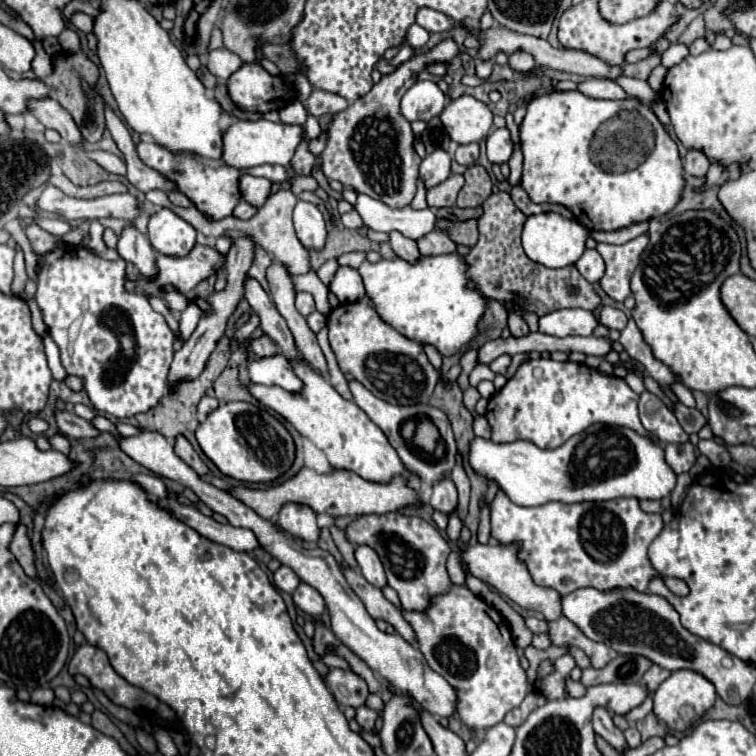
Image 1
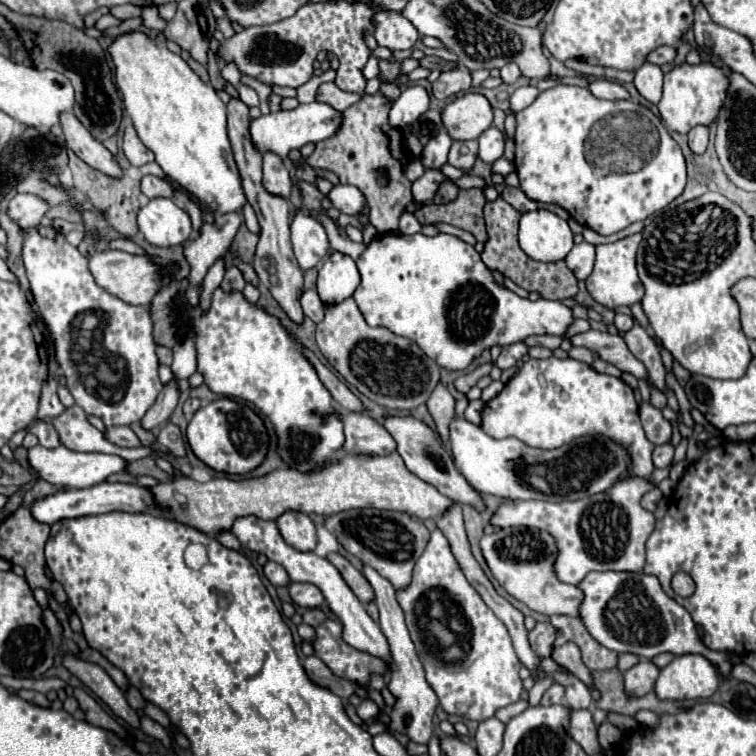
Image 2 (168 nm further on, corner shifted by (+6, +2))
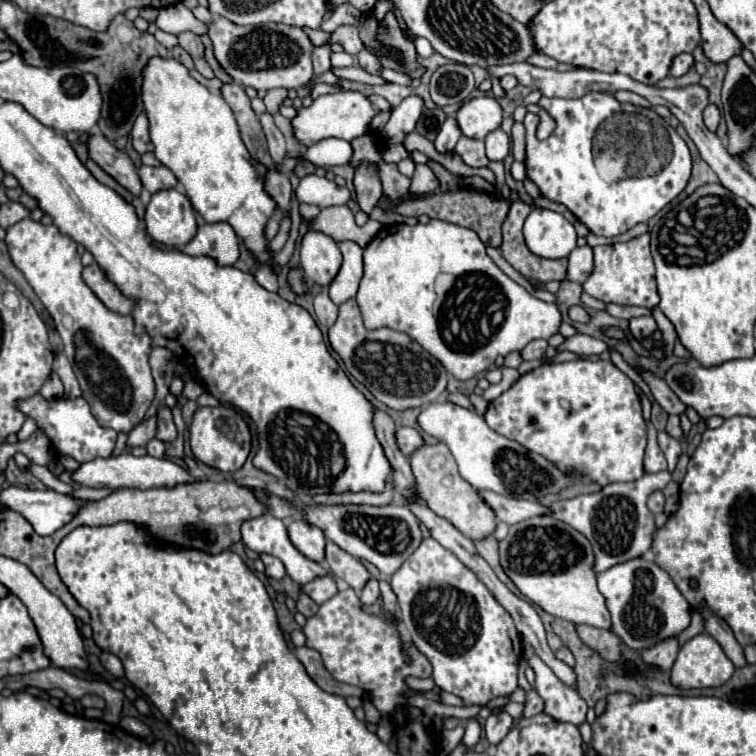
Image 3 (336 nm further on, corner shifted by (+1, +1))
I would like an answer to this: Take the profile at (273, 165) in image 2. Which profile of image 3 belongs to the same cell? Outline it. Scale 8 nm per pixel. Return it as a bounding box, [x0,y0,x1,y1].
[260,114,286,166]

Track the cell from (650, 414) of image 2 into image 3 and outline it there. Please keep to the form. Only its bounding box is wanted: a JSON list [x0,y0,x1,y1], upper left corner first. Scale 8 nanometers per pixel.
[658,430,682,472]

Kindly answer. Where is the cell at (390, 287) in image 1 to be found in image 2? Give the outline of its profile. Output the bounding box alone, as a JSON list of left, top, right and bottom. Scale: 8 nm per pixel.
[353,235,573,371]

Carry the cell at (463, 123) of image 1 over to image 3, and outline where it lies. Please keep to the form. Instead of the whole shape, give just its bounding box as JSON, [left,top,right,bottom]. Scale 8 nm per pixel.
[456,96,502,140]

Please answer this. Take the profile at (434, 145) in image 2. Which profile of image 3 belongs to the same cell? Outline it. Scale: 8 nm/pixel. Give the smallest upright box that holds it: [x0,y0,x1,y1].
[434,116,462,154]

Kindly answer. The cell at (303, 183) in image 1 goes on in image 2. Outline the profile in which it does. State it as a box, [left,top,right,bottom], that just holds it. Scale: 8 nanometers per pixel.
[297,93,413,233]

